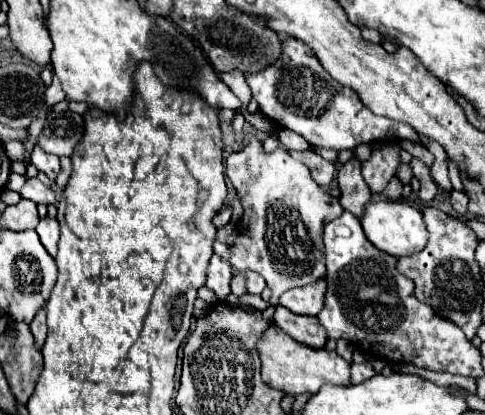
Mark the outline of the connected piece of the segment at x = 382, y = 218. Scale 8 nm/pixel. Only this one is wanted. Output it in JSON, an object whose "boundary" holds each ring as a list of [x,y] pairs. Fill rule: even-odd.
{"boundary":[[[385,199],[369,201],[365,205],[363,217],[361,217],[361,227],[365,231],[365,237],[379,251],[385,251],[393,257],[405,257],[405,255],[419,253],[425,247],[427,237],[429,237],[421,211],[409,203],[403,203],[403,201],[385,201]]]}

